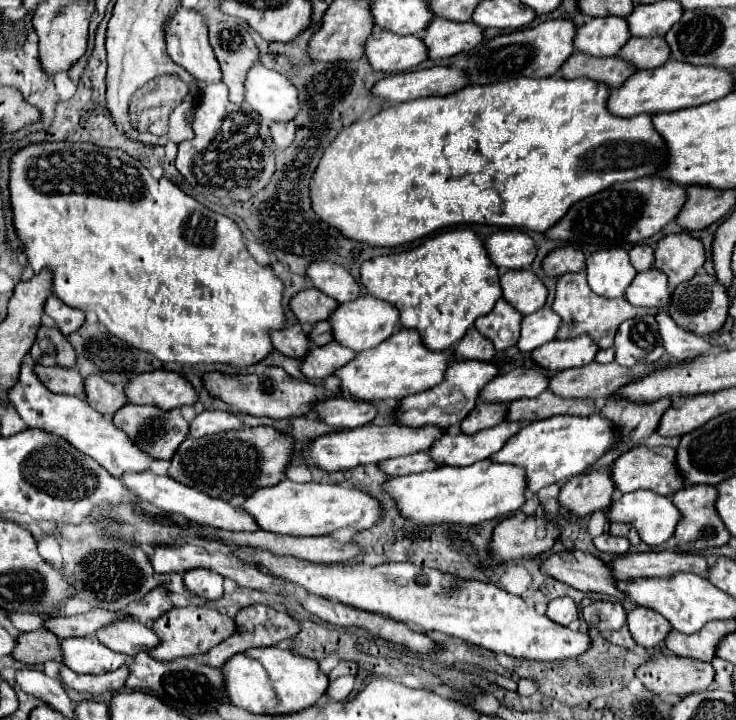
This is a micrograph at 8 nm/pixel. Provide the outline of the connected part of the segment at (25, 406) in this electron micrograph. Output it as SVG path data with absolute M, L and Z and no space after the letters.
M22 365L20 379L12 387L12 391L8 391L8 397L10 397L10 403L16 407L18 415L22 417L22 421L26 423L26 427L40 427L42 431L48 431L48 435L66 439L68 443L72 443L72 447L92 457L114 477L120 477L124 471L144 471L148 469L148 463L152 461L152 457L140 451L126 437L124 431L120 431L108 417L94 411L84 399L72 397L72 395L56 395L48 391L38 381L32 367L28 365Z

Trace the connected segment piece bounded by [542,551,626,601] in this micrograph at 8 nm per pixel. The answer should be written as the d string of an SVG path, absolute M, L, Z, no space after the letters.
M564 551L554 553L542 561L542 569L548 571L554 579L586 591L586 593L606 593L616 599L626 599L620 589L616 589L618 579L608 563L602 559L582 553L582 551Z

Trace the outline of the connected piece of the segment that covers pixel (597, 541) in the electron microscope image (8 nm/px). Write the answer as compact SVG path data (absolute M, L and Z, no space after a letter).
M610 533L594 537L594 545L596 545L596 549L600 553L610 553L610 555L624 555L630 549L628 539L624 539L624 537L612 537Z

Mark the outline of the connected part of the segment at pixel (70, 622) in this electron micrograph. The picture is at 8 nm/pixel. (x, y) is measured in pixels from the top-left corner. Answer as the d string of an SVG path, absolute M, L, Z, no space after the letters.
M92 609L88 613L64 617L64 615L48 615L42 617L44 629L52 631L60 639L68 637L90 637L94 635L100 627L112 623L116 619L116 613L104 611L104 609Z

